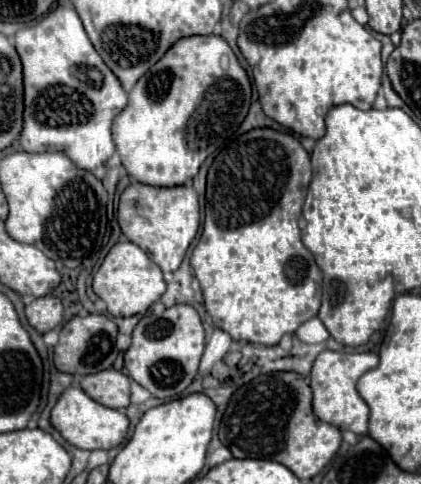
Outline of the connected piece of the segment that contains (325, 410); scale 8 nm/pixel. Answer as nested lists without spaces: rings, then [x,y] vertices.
[[[339,351],[319,353],[309,375],[309,385],[313,389],[313,413],[321,421],[339,427],[341,431],[349,429],[357,435],[365,435],[369,409],[367,409],[367,403],[359,397],[355,383],[363,373],[377,367],[377,363],[379,363],[379,357],[375,353],[339,353]]]

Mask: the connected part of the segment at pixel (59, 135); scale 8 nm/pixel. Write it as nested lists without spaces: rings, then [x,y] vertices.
[[[55,7],[39,23],[25,27],[15,33],[15,49],[23,63],[23,129],[19,135],[19,145],[23,151],[41,153],[41,151],[61,151],[65,153],[75,167],[83,171],[93,171],[107,163],[115,153],[115,143],[111,139],[111,123],[115,115],[127,105],[127,93],[123,91],[117,77],[109,71],[103,59],[93,49],[83,23],[73,7]]]

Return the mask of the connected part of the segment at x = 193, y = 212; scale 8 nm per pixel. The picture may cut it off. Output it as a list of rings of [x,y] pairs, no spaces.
[[[133,183],[119,199],[117,221],[123,235],[143,251],[149,251],[151,259],[159,265],[161,271],[177,271],[187,247],[199,231],[197,191],[191,185],[149,187],[143,183]]]

